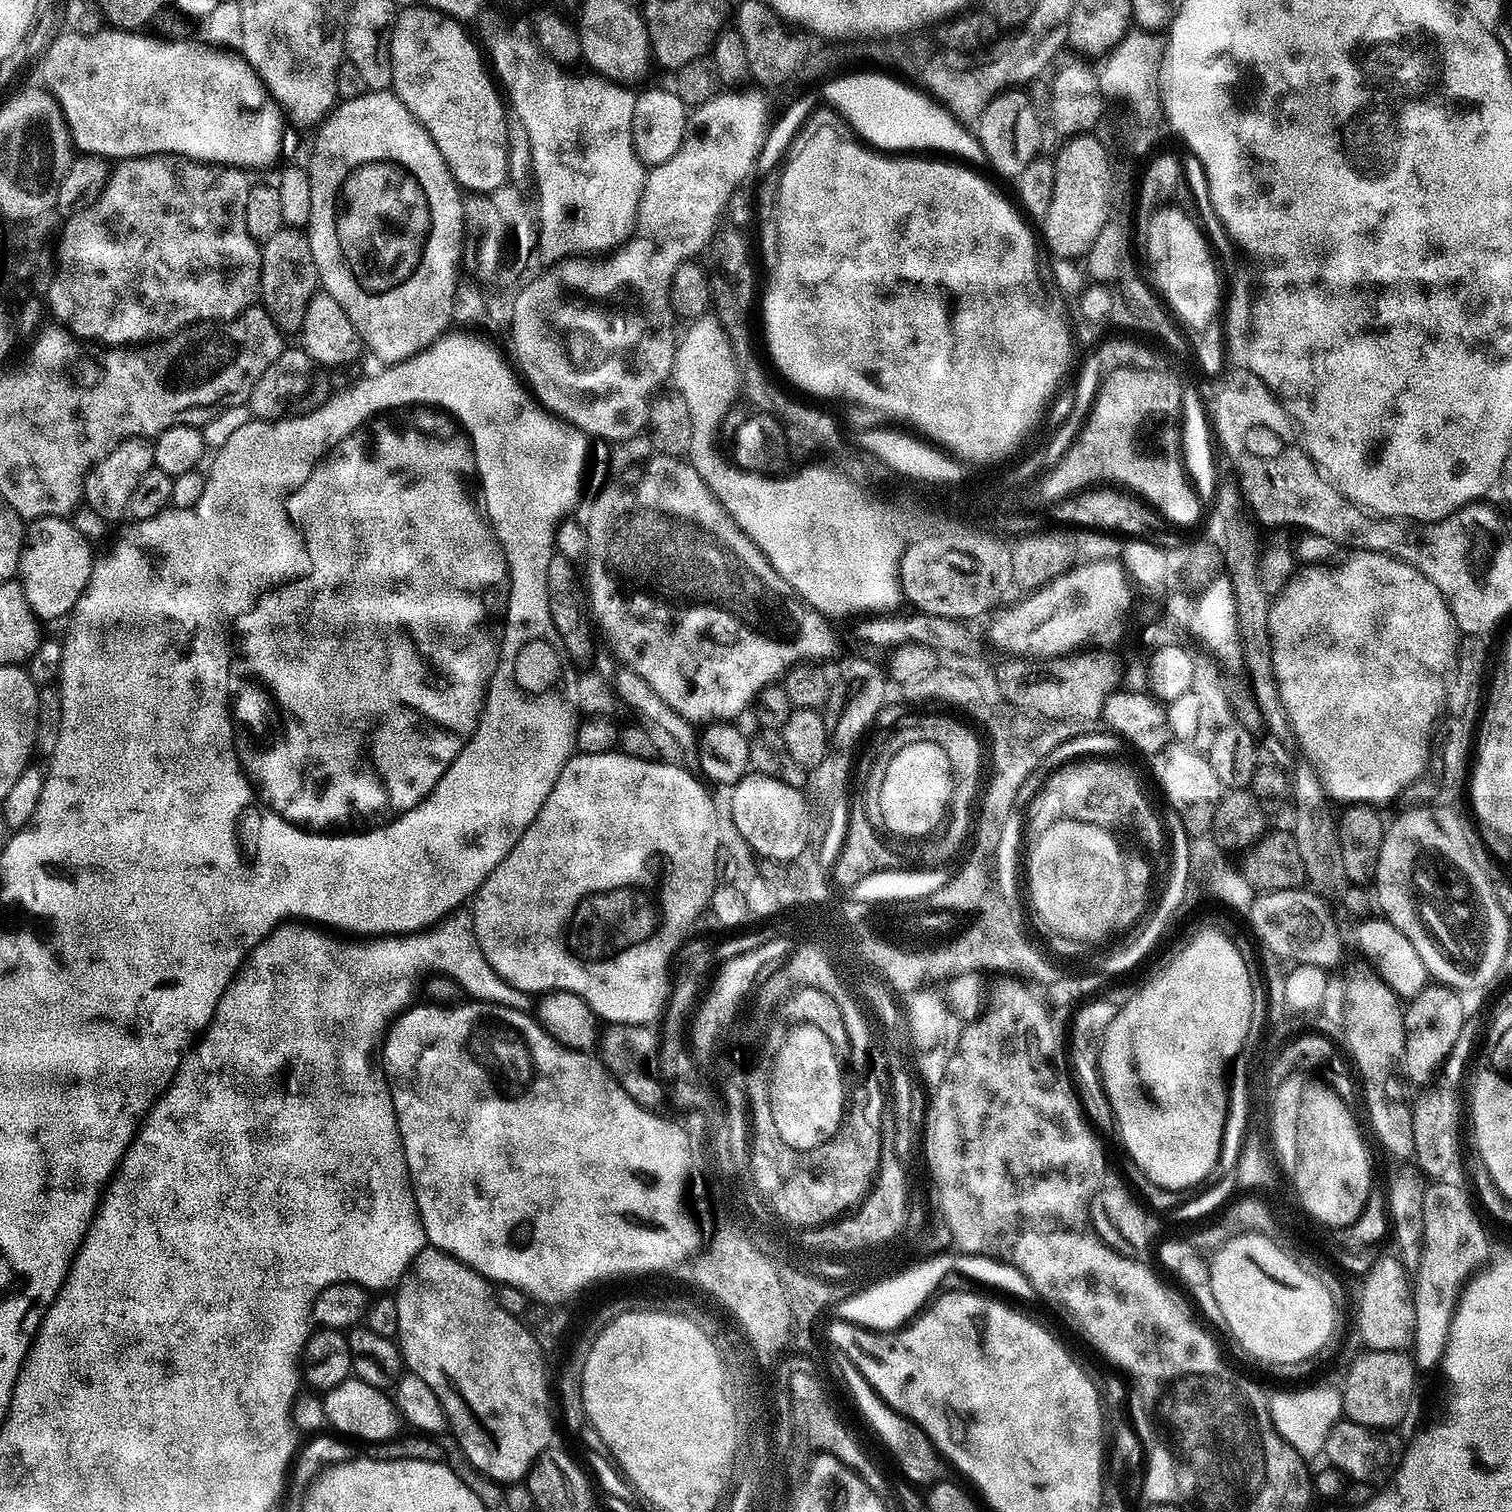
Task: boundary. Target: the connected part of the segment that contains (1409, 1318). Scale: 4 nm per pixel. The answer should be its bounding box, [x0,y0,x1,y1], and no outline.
[1361,1254,1415,1352]

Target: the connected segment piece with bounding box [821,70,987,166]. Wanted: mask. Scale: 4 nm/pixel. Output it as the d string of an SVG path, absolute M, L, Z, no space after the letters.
M854 70L850 73L832 77L822 85L823 100L829 107L835 109L853 133L869 147L890 154L908 154L930 150L932 154L941 154L960 159L963 163L980 166L985 165L985 150L975 133L966 127L951 111L939 101L933 100L928 94L915 85L880 70Z

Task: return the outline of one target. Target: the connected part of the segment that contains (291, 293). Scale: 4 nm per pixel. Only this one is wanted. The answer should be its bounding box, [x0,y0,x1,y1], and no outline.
[259,228,320,334]

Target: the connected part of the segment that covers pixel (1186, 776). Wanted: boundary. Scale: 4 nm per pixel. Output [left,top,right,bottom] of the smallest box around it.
[1150,742,1222,838]

